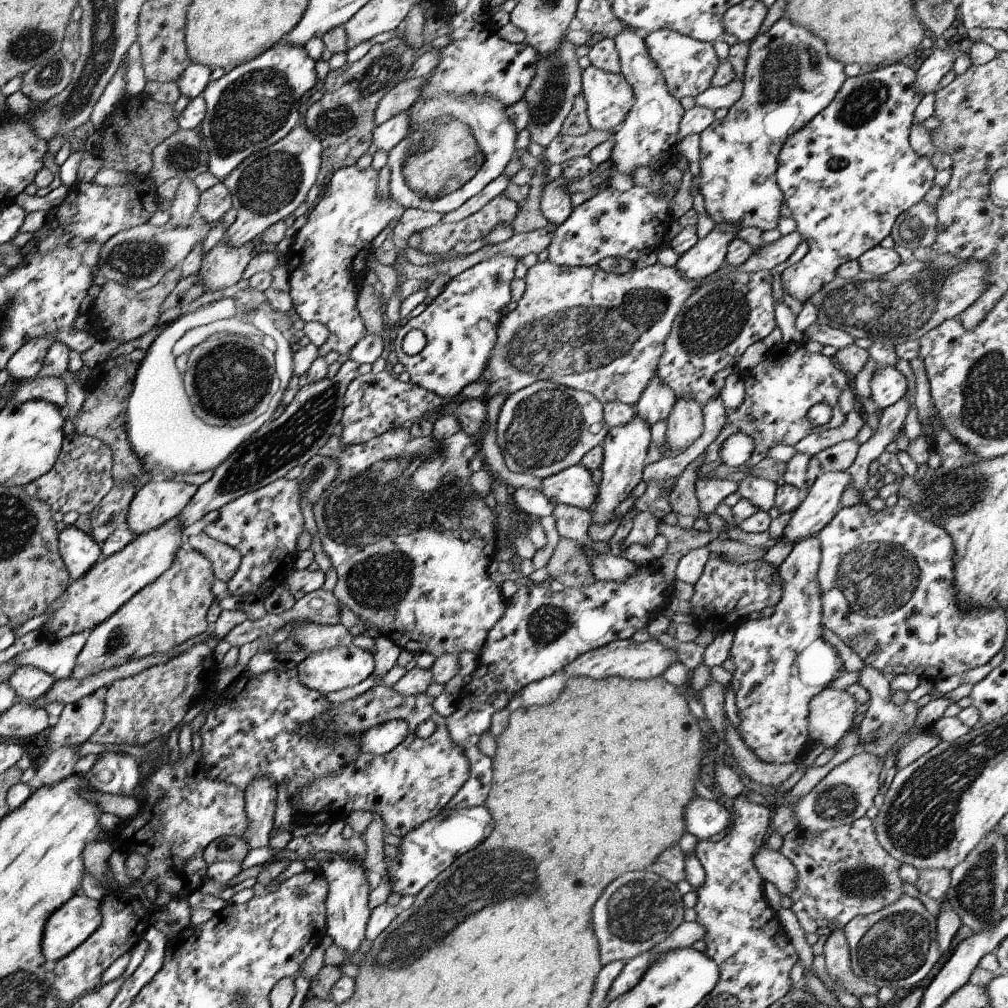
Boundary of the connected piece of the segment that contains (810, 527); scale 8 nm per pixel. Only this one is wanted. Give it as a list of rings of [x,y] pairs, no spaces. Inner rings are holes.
[[[830,471],[817,478],[808,495],[793,512],[782,537],[794,544],[817,535],[840,512],[843,490],[851,485],[851,475]]]

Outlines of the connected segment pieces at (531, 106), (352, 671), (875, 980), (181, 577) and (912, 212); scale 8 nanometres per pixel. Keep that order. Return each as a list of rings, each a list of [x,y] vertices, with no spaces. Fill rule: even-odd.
[[[562,39],[559,47],[549,55],[537,54],[535,75],[524,93],[523,99],[531,116],[527,129],[530,135],[530,144],[536,142],[540,146],[548,146],[559,134],[564,119],[572,110],[574,98],[581,92],[581,72],[578,65],[576,48],[568,39]]]
[[[350,644],[310,653],[295,669],[301,683],[310,690],[321,693],[338,692],[342,688],[352,688],[366,680],[375,670],[375,660],[373,651]]]
[[[904,893],[891,905],[879,911],[855,916],[845,926],[845,935],[855,975],[879,989],[882,986],[913,990],[926,979],[940,958],[937,937],[937,917],[934,917],[920,899]]]
[[[192,548],[190,550],[178,549],[177,556],[174,557],[173,564],[170,565],[169,569],[166,569],[153,583],[135,593],[112,617],[89,632],[85,646],[81,650],[78,662],[76,662],[74,674],[71,675],[70,679],[88,678],[102,669],[116,668],[132,659],[141,659],[151,654],[168,652],[183,645],[189,638],[202,634],[208,628],[206,612],[210,608],[210,598],[214,602],[214,596],[210,590],[212,584],[214,584],[214,574],[212,574],[210,559]]]
[[[924,199],[899,214],[894,222],[891,236],[897,248],[931,248],[936,238],[937,214],[935,205],[930,206]]]

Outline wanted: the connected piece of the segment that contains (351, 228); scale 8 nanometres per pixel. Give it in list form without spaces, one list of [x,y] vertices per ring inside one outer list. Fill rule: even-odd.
[[[372,165],[367,168],[343,166],[334,172],[321,201],[306,213],[306,223],[295,232],[291,249],[284,254],[291,288],[291,314],[306,323],[321,322],[329,330],[328,338],[318,347],[320,357],[332,350],[348,354],[368,334],[357,307],[366,258],[372,240],[384,228],[394,228],[405,210],[391,196],[389,199],[378,196],[377,177],[378,171]],[[350,232],[366,232],[368,246],[356,242]]]

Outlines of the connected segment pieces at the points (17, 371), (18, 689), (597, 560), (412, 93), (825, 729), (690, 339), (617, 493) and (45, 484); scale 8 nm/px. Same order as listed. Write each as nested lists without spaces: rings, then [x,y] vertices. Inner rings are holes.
[[[35,338],[13,354],[5,366],[10,378],[20,382],[36,378],[48,348],[57,339]]]
[[[32,665],[16,667],[7,681],[14,688],[16,698],[24,703],[38,700],[56,682],[52,675]]]
[[[602,548],[590,561],[593,575],[598,582],[621,583],[633,577],[639,568],[626,557],[613,556],[607,548]]]
[[[426,77],[406,79],[389,90],[377,104],[374,124],[381,125],[402,111],[408,111],[417,102],[421,84],[426,79]]]
[[[825,688],[809,702],[808,732],[820,748],[833,747],[848,732],[858,708],[847,691]]]
[[[761,270],[747,273],[746,271],[730,271],[721,279],[706,279],[683,303],[680,312],[674,319],[670,332],[666,335],[665,349],[662,351],[657,364],[657,375],[666,383],[674,392],[676,398],[680,395],[690,393],[703,407],[710,398],[719,396],[720,389],[725,383],[726,377],[732,372],[740,371],[738,361],[742,353],[750,344],[766,338],[774,328],[777,322],[774,320],[774,298],[772,297],[772,273],[769,270]]]
[[[636,414],[629,423],[624,423],[615,427],[609,427],[601,445],[603,446],[603,461],[600,470],[602,480],[599,484],[599,501],[596,503],[596,510],[591,512],[591,523],[605,524],[614,520],[612,513],[622,502],[630,491],[642,480],[642,471],[647,465],[646,453],[650,446],[651,424],[647,420]]]
[[[75,432],[67,434],[65,435],[64,444],[61,446],[61,454],[53,468],[34,482],[37,488],[36,497],[42,502],[48,503],[53,512],[58,511],[65,514],[70,510],[76,510],[78,514],[91,513],[114,485],[112,467],[113,454],[108,445],[90,435],[79,435]]]

